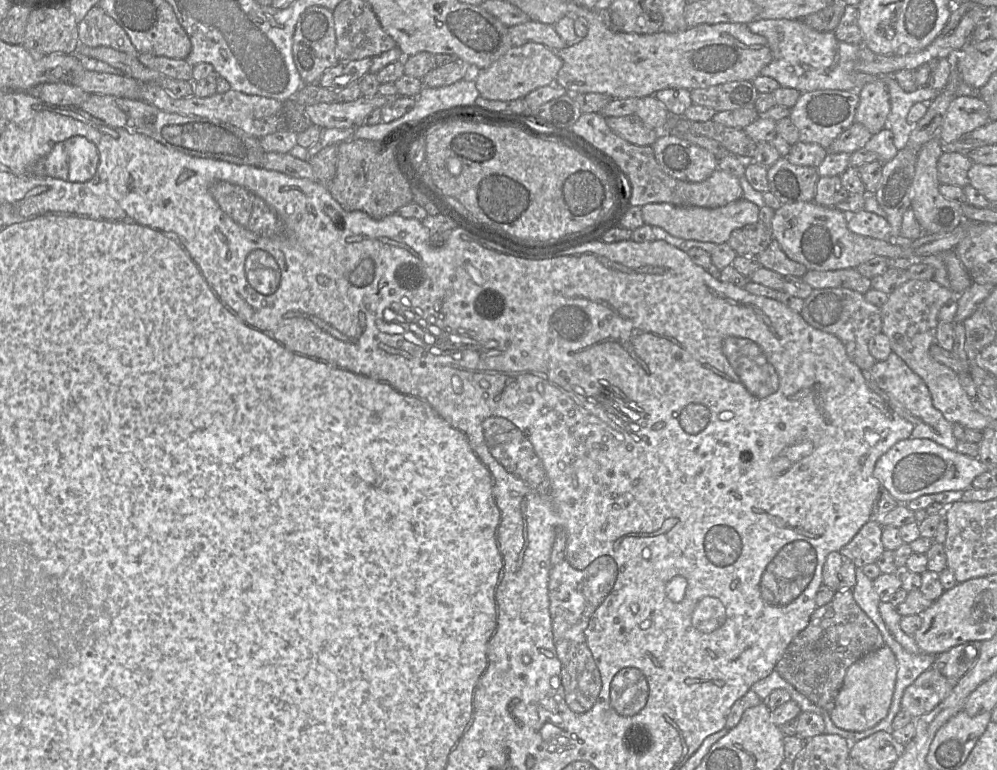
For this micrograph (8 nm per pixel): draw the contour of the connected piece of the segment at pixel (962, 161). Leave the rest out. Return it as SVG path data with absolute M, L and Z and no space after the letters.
M944 151L937 165L940 183L959 187L969 185L968 171L972 164L967 153Z

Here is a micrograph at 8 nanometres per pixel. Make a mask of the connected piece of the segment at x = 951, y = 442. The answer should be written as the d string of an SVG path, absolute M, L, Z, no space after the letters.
M891 352L884 361L876 363L862 374L868 387L880 395L901 417L913 425L909 438L930 439L946 447L956 450L958 440L953 435L952 423L932 404L930 391L922 378L914 373L895 352Z

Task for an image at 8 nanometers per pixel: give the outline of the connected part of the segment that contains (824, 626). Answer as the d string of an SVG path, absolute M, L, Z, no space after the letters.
M851 589L836 591L832 600L821 607L816 607L805 629L799 632L786 648L777 662L775 670L792 684L801 694L817 706L831 711L837 695L843 685L848 668L870 652L883 647L885 642L878 627L863 612L854 600Z

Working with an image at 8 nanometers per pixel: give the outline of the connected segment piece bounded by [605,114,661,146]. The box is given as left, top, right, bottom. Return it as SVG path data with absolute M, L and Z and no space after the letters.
M636 114L606 117L605 122L616 135L638 146L652 146L661 132L647 127Z

